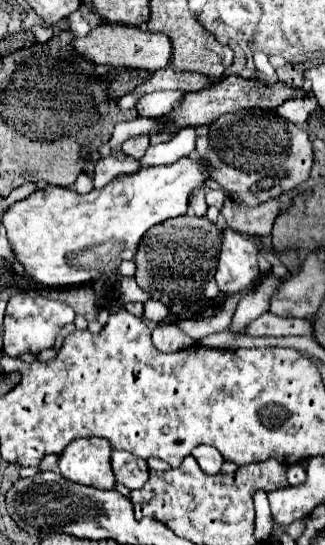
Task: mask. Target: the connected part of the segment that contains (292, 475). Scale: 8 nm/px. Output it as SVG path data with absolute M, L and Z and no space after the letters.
M300 464L290 465L286 477L290 485L298 486L298 484L302 484L306 480L306 470Z

